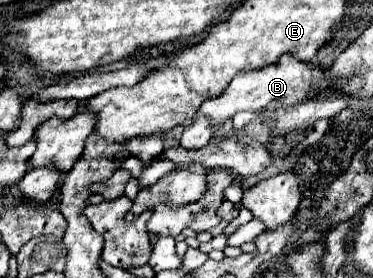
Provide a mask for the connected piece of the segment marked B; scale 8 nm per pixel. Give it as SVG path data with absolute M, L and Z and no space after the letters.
M284 54L272 66L236 74L234 80L224 88L224 92L220 96L208 98L208 102L202 102L196 116L208 118L210 126L220 126L220 124L224 124L224 120L232 118L236 112L242 112L242 110L290 108L294 104L300 104L304 98L308 98L314 92L314 84L316 84L316 66L302 62L302 60L294 58L292 54Z

